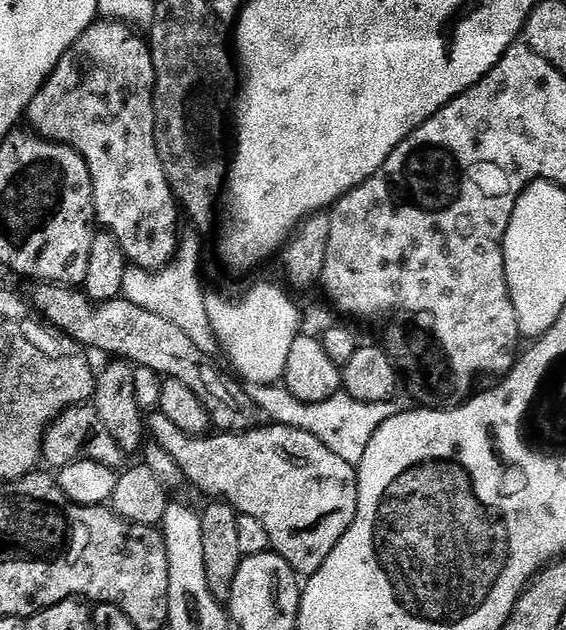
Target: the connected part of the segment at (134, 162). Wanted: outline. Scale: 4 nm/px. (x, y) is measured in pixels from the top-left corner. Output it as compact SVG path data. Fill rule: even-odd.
M96 20L92 22L90 28L81 32L81 36L72 46L67 49L65 56L57 64L57 68L47 78L47 82L39 91L31 107L27 109L26 121L31 121L30 129L41 138L46 138L48 142L58 142L60 146L70 146L72 150L83 157L85 164L91 173L91 183L93 184L93 200L95 201L95 216L98 225L106 233L111 234L117 240L117 244L123 250L123 255L127 257L128 263L137 270L160 270L170 264L175 252L179 248L181 235L179 235L179 218L181 210L175 201L175 193L171 190L169 180L165 176L165 168L161 164L161 156L157 152L157 136L155 135L155 69L153 68L153 56L146 37L142 33L136 32L125 22L113 22L110 20Z

